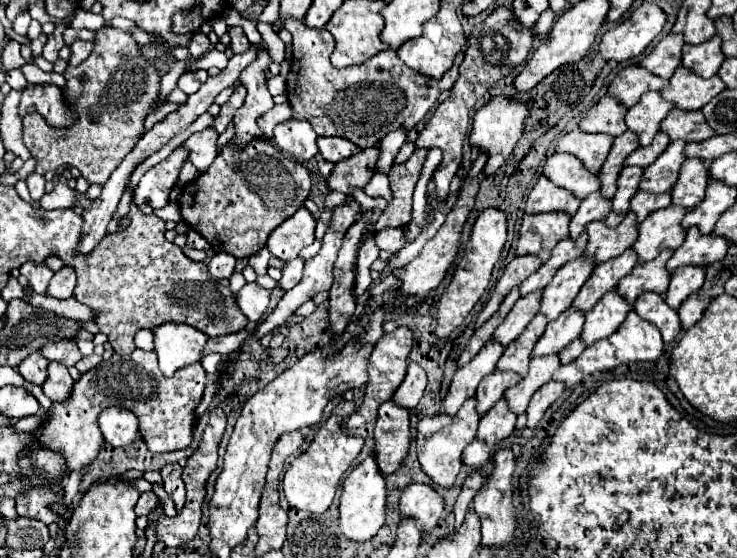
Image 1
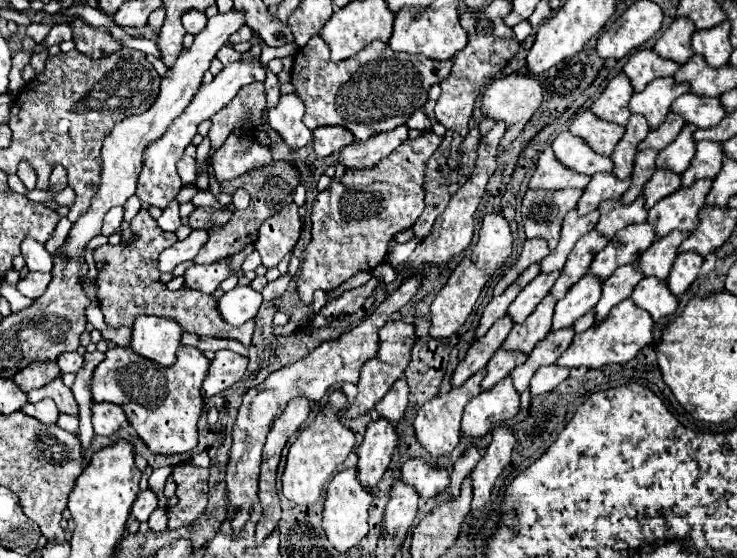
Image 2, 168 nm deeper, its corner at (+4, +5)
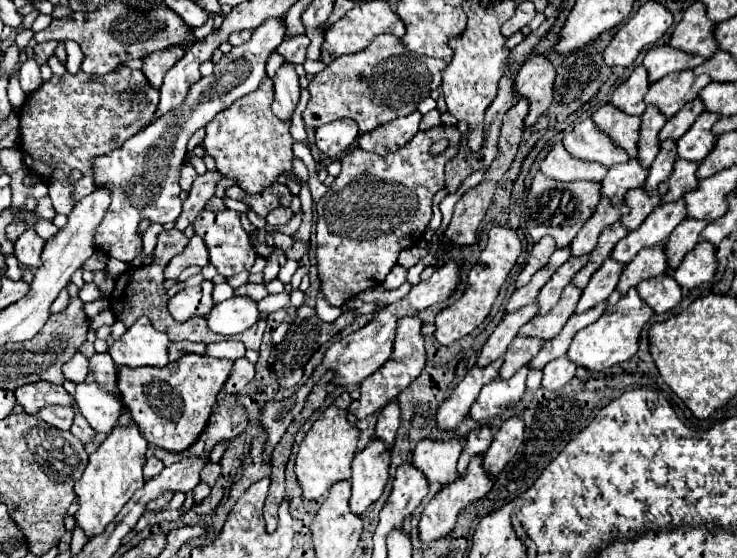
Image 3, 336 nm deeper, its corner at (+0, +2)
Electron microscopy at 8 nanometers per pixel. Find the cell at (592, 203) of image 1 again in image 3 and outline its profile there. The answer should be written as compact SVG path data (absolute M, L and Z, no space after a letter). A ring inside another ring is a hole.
M628 160L626 164L616 164L608 170L606 178L602 180L600 196L608 196L612 204L620 204L624 194L632 188L640 188L648 176L648 168L642 168L638 160Z

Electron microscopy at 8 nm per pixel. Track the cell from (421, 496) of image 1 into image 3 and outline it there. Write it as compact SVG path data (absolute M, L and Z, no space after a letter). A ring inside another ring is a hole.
M422 440L418 442L412 464L426 476L428 484L446 486L458 478L456 474L456 460L462 452L460 440Z

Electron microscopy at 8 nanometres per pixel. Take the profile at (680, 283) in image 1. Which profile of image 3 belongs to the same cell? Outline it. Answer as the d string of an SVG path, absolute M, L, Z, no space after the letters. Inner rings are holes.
M698 242L694 250L690 250L682 264L674 270L676 282L684 290L692 290L708 280L712 280L716 272L716 248L710 242Z

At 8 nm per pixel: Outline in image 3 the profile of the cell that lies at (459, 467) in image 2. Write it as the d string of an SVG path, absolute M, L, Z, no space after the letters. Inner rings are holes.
M482 424L482 426L478 426L476 430L472 430L468 434L466 444L464 444L464 450L462 450L460 458L458 458L458 474L460 476L464 476L466 466L468 466L468 462L474 456L480 456L480 454L484 454L488 450L490 442L492 442L492 428L488 424Z

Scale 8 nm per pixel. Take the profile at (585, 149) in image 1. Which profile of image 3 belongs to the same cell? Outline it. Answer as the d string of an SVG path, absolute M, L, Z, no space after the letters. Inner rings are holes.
M610 104L598 108L592 114L592 122L614 142L628 152L630 158L636 156L636 142L640 132L640 116L628 116Z

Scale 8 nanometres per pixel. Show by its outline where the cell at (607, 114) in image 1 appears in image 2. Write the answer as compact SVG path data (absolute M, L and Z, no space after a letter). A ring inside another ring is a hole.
M620 73L608 83L602 95L594 101L592 113L596 113L598 117L604 117L606 121L626 125L632 115L628 109L628 101L632 95L634 95L634 89L630 79L624 73Z

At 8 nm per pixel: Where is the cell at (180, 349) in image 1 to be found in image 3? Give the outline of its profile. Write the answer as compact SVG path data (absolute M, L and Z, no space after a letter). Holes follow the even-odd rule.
M138 318L134 326L110 346L108 354L116 366L166 366L168 344L168 334L152 328L148 318Z

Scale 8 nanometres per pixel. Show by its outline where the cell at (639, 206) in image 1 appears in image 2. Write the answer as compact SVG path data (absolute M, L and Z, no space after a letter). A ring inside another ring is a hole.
M658 169L642 193L646 199L646 209L652 209L660 199L668 197L670 193L678 191L680 187L682 187L682 175L680 173L674 173L670 169Z

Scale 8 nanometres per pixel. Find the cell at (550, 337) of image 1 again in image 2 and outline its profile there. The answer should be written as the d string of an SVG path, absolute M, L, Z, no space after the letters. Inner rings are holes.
M586 273L586 275L566 293L566 297L556 303L552 331L572 325L572 323L574 323L576 319L580 319L586 311L594 309L596 303L600 301L602 285L604 285L602 279L598 279L598 277L592 275L592 273Z

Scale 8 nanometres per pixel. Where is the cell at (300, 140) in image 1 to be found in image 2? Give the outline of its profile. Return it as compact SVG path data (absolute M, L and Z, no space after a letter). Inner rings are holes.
M296 93L280 95L278 103L268 113L268 123L280 133L284 143L296 151L312 141L312 131L302 123L304 103Z

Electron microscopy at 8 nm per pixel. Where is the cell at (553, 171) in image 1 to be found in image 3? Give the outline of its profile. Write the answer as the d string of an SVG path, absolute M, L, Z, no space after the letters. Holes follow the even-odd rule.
M590 118L580 122L574 130L570 130L564 136L562 144L572 156L588 162L598 162L608 168L628 160L628 154L622 148L614 146L614 142L608 136L604 136Z

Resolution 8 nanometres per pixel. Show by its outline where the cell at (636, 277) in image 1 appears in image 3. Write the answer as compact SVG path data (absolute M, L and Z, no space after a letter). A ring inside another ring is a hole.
M686 218L684 222L680 222L672 230L668 242L664 244L664 252L666 252L666 260L668 260L668 272L666 274L672 274L678 268L678 264L682 262L686 252L692 250L698 244L700 232L706 226L708 226L706 220L690 220L690 218Z

